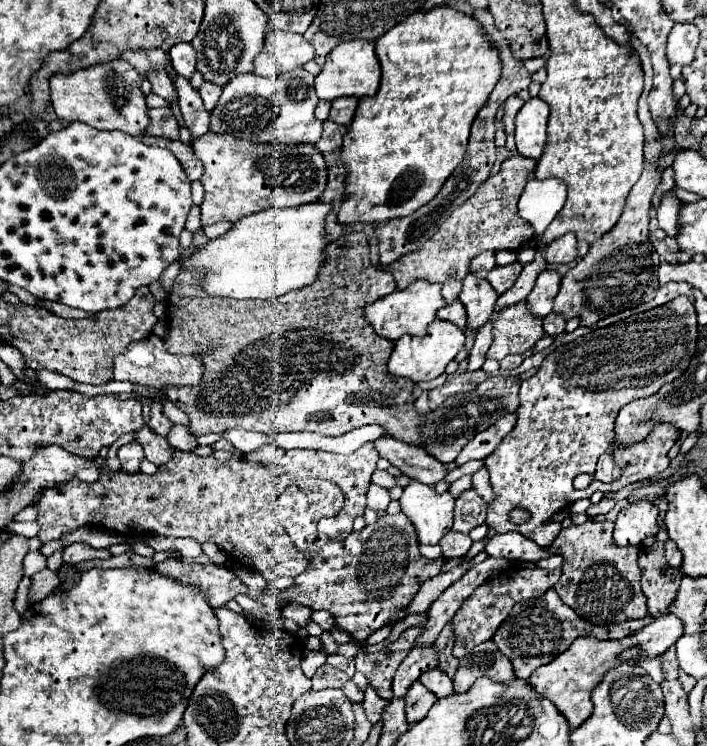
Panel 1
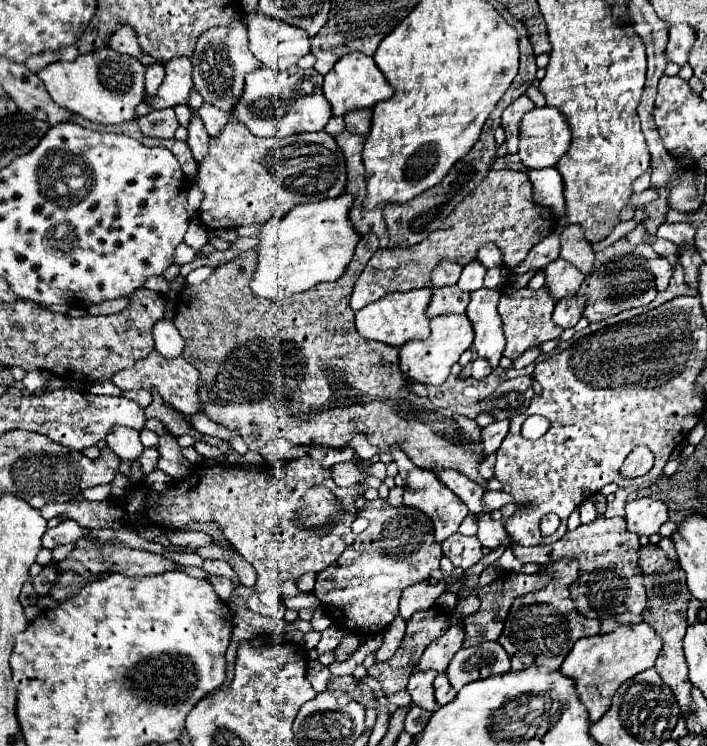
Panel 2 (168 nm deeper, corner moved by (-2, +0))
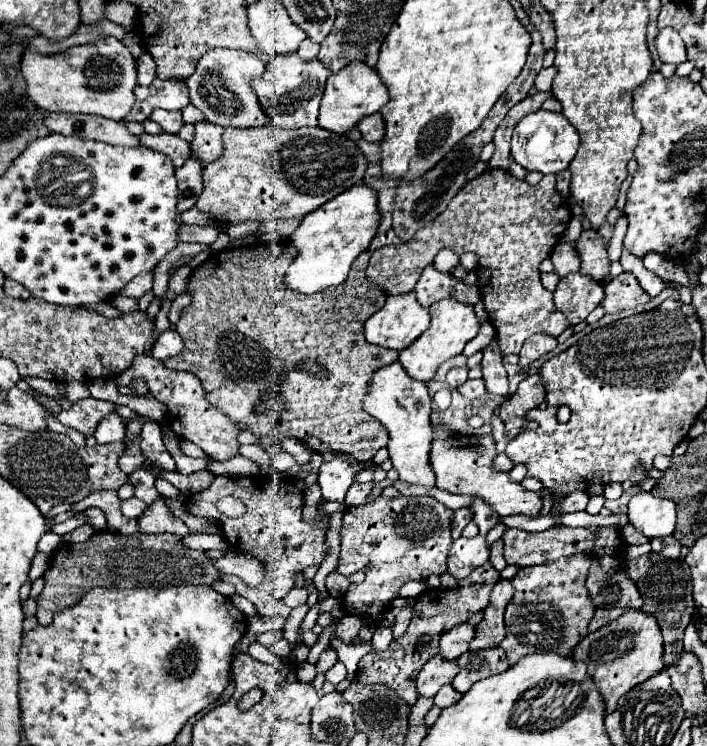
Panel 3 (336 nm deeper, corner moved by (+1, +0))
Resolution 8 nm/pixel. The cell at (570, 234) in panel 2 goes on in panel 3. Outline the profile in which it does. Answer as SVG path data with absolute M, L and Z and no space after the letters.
M585 230L575 244L581 254L581 272L593 280L605 280L609 276L611 260L607 256L607 242L601 234L597 230Z

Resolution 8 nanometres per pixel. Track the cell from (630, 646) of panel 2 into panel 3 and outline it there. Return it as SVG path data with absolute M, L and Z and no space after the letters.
M625 610L617 620L587 634L573 650L573 658L587 664L593 682L599 686L607 712L617 708L617 700L637 684L649 680L665 668L663 662L663 636L657 618L643 610Z

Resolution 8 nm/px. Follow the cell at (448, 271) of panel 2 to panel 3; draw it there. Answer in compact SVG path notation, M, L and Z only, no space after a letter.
M441 250L441 252L435 256L433 264L435 264L435 268L437 268L439 272L451 272L451 270L459 264L459 256L457 256L455 252Z

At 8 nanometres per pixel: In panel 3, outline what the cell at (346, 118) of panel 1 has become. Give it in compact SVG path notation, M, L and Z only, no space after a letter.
M373 114L373 116L367 116L365 120L359 122L359 132L365 140L369 142L381 142L385 138L385 122L383 122L383 116L381 114Z

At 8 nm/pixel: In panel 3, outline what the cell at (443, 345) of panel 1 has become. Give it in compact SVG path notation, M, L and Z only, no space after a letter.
M445 298L445 300L437 300L435 304L431 304L429 312L431 315L429 330L423 332L409 348L399 352L399 362L403 364L407 374L421 382L429 382L435 370L439 368L439 364L455 354L461 354L465 344L473 340L475 334L479 332L479 320L475 316L473 306L469 304L461 304L457 300Z

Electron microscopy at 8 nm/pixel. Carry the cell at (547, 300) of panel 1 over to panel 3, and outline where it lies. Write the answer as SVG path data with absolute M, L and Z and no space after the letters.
M559 242L551 254L551 262L555 266L555 274L559 274L561 278L567 276L569 272L577 272L581 266L579 254L573 242Z

